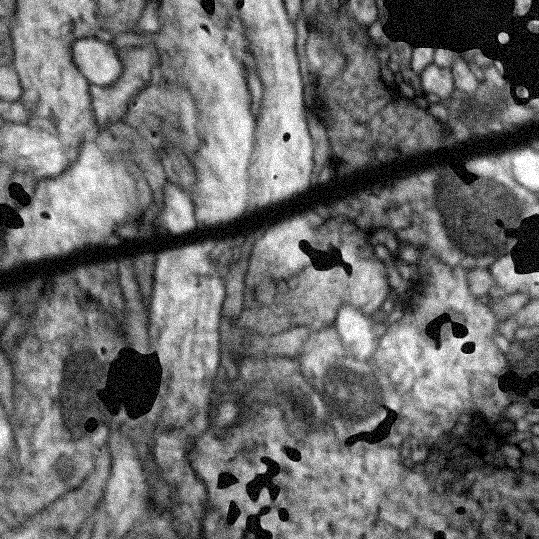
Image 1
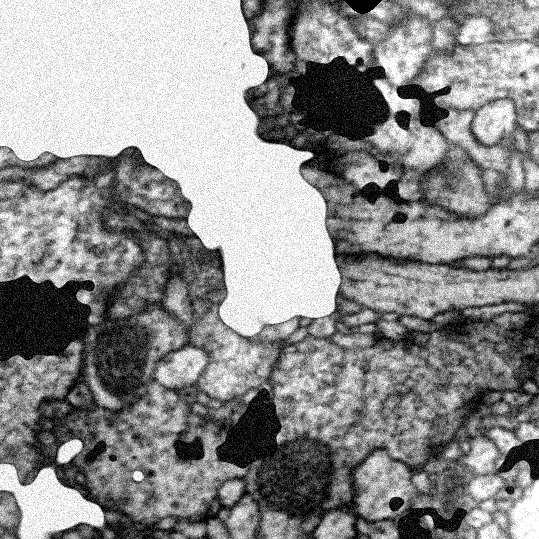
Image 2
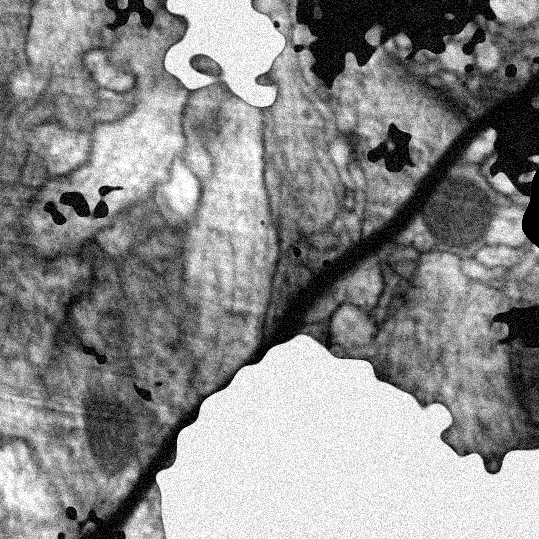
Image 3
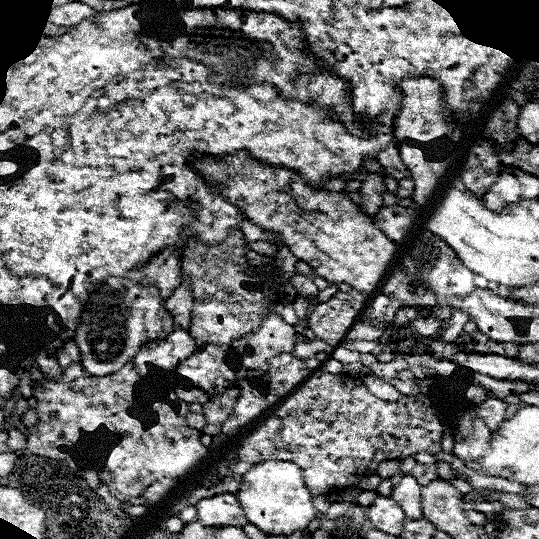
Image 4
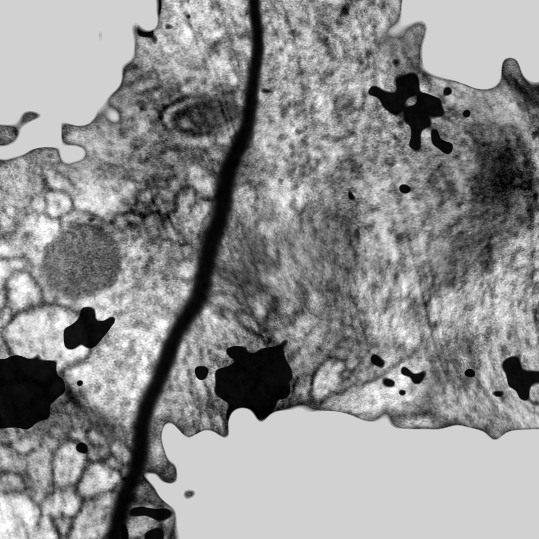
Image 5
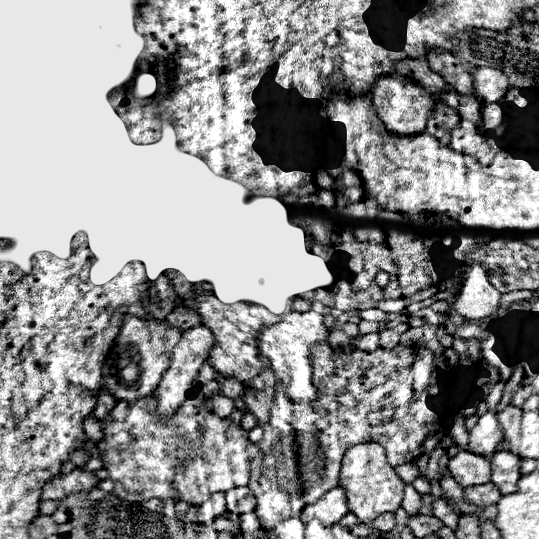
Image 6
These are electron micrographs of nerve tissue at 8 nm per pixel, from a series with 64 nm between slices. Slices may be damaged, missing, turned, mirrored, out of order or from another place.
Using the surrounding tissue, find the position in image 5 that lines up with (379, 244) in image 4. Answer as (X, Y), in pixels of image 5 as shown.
(309, 366)

